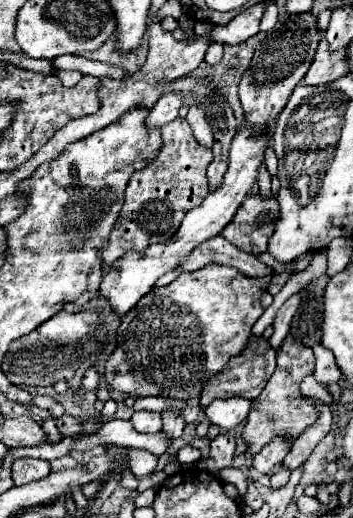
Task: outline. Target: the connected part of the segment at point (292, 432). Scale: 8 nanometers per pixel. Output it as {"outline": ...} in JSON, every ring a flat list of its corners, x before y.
{"outline":[[287,336,285,342,281,344,281,348,277,350,277,368,275,368,273,376,269,378,267,386,263,388,263,392,253,400,253,408,247,416,247,424,243,426,243,432,241,432,241,438,247,444,247,450,251,454,261,452,261,448,267,446,277,436,293,442,317,420,317,410,311,404,303,402,301,392,299,392,299,384,301,384,303,376,311,374,313,366,315,366,313,350,291,340,291,336]]}

